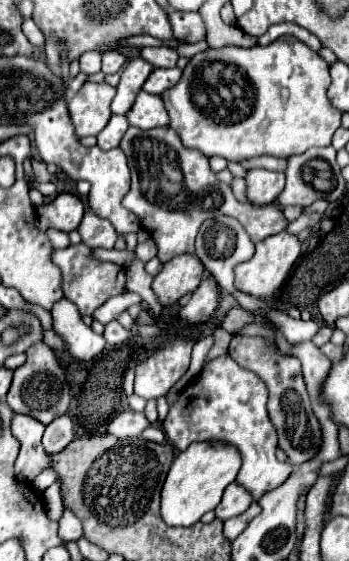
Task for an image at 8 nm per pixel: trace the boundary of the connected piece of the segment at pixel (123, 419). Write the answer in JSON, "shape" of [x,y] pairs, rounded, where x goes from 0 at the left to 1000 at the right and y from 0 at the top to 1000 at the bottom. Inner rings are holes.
{"shape":[[[378,731],[350,734],[332,745],[304,752],[309,774],[321,774],[332,781],[390,781],[424,759],[436,759],[436,752],[424,752],[424,745],[407,734],[378,734]]]}

